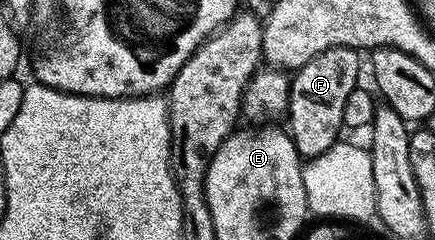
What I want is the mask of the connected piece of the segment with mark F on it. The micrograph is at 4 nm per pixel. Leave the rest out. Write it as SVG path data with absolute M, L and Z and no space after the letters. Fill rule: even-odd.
M335 47L317 54L305 62L305 66L294 69L290 77L291 93L285 121L300 157L325 154L325 150L329 150L340 139L339 132L344 131L345 102L360 83L359 56L356 49Z

